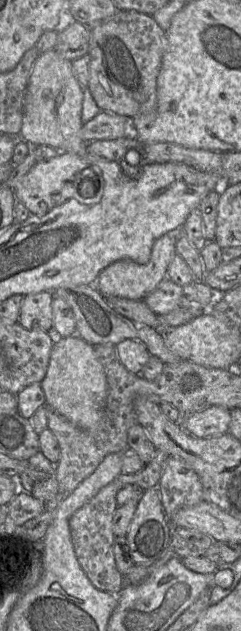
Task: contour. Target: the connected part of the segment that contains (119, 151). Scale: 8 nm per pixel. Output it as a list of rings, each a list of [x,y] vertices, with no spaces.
[[[134,135],[122,137],[114,140],[95,140],[88,142],[88,152],[110,161],[124,161],[123,157],[129,149],[134,149],[139,153],[141,163],[140,166],[150,163],[146,158],[144,144]]]

